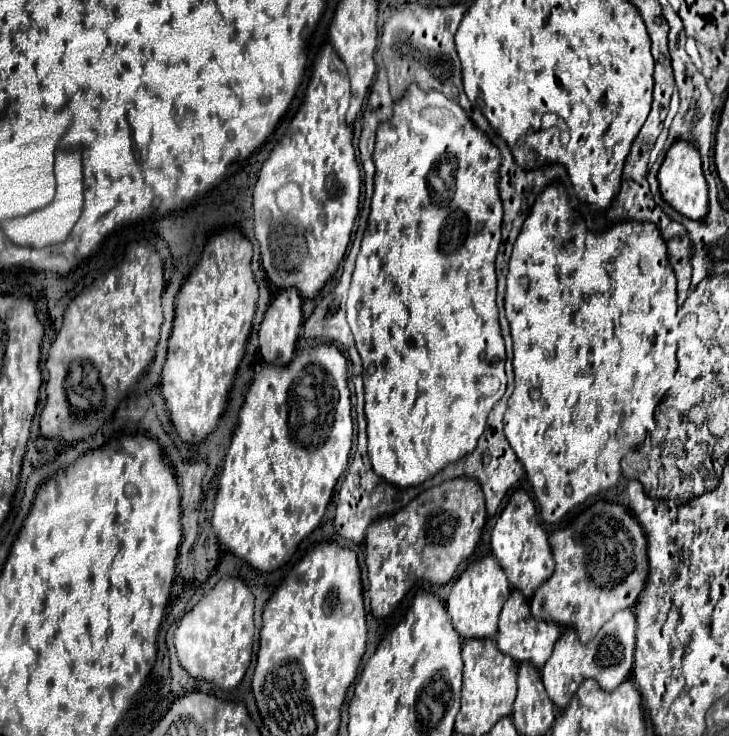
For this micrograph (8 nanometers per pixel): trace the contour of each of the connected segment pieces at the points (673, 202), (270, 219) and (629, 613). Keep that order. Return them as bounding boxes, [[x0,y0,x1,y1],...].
[[658,139,708,221],[254,43,360,299],[540,609,636,709]]

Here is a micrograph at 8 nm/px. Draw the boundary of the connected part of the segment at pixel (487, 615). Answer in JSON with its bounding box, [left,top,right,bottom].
[446,555,510,639]

